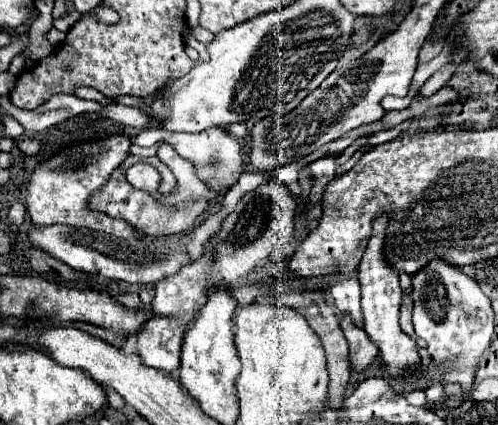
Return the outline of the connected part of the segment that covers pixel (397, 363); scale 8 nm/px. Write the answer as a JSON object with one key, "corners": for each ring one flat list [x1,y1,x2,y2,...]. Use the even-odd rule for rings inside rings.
{"corners":[[380,215,374,221,374,231,370,237,370,243,366,247,366,253,362,257,362,263,358,267,358,279,362,289,362,311,364,311,364,331,368,333,370,341,380,349,382,363,386,365,386,371,392,377,406,377,412,369,420,367,420,357,416,343,402,333,398,325,400,317,400,303,402,303,402,287,398,283,398,275,390,265,386,265,382,257,382,245,384,245,384,231,388,225,388,217]]}

